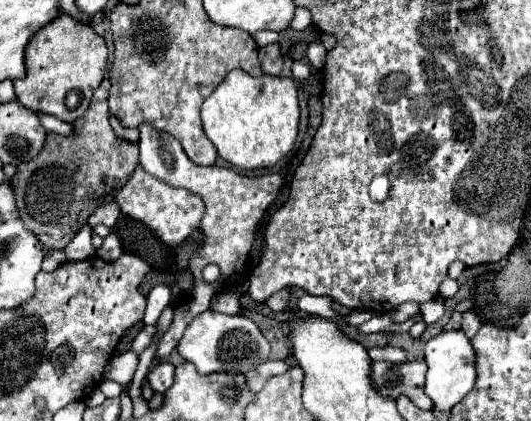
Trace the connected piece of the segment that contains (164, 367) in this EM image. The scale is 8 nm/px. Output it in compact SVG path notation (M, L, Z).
M158 363L152 369L148 369L146 379L150 383L150 387L154 389L154 393L164 393L170 389L172 381L174 381L174 365L172 363Z

